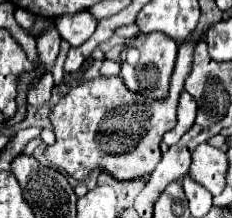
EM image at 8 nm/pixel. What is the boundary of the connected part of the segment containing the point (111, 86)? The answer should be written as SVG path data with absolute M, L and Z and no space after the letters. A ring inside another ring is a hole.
M197 40L179 44L179 54L169 82L167 98L147 98L127 90L121 76L99 76L71 88L49 112L55 144L45 148L47 162L73 180L83 180L93 168L109 172L117 180L149 176L161 160L161 138L177 124L177 104L185 80L191 74Z

